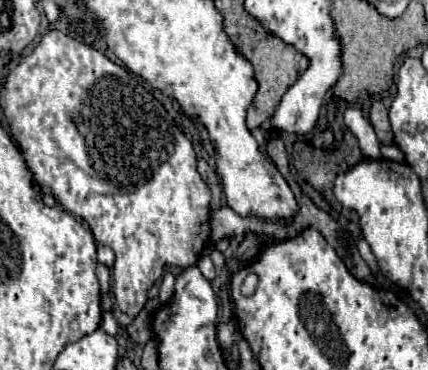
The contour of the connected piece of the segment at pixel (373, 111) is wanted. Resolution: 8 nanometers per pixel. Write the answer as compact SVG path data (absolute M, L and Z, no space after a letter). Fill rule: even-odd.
M374 102L370 108L370 122L376 130L376 136L380 142L392 142L392 130L390 130L390 122L388 122L388 110L382 102Z

